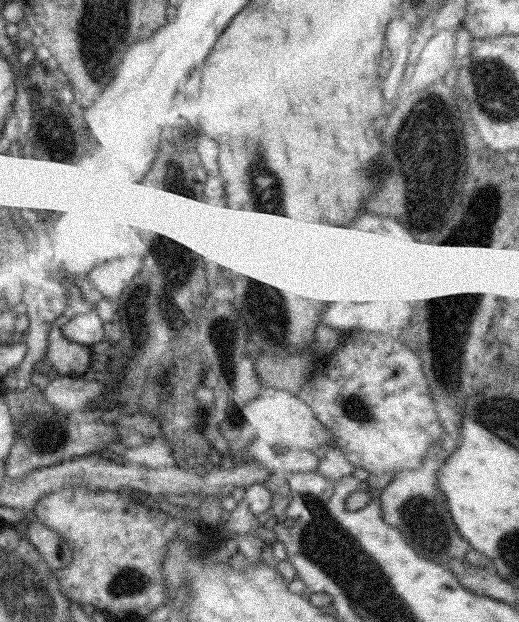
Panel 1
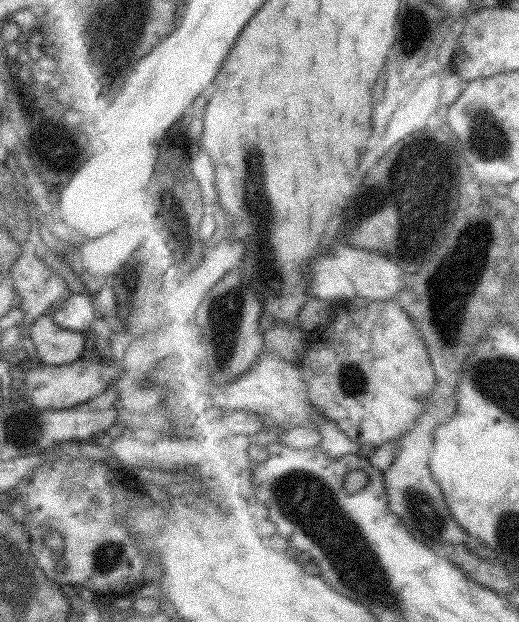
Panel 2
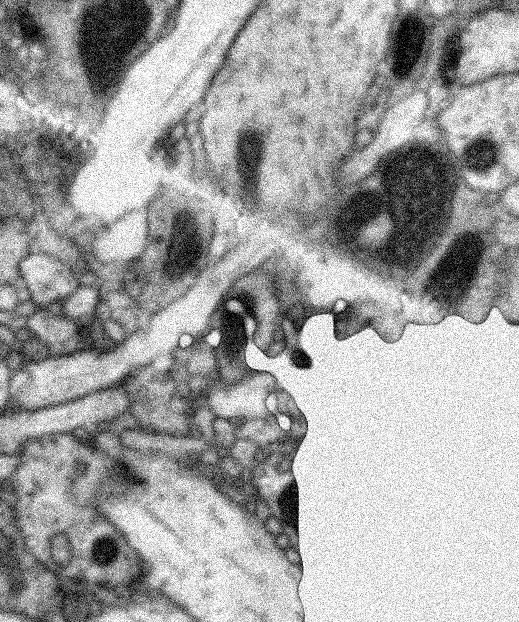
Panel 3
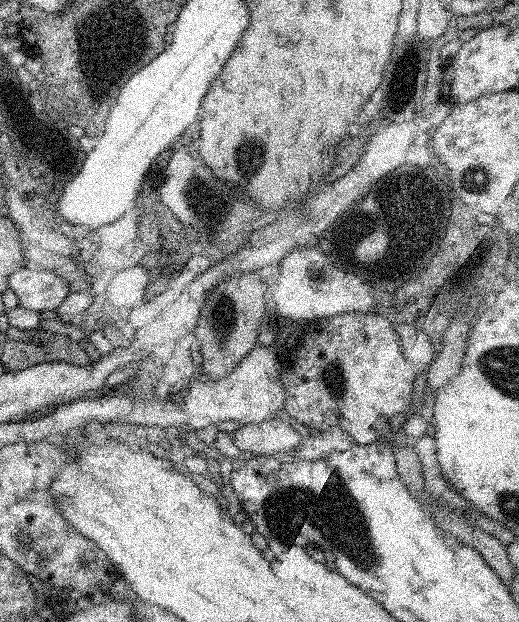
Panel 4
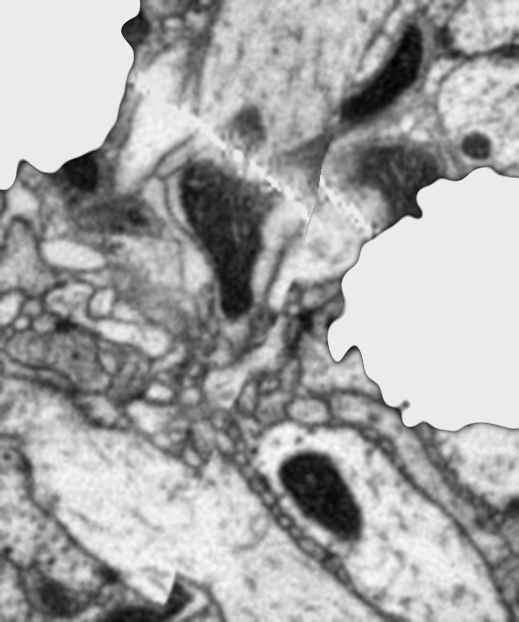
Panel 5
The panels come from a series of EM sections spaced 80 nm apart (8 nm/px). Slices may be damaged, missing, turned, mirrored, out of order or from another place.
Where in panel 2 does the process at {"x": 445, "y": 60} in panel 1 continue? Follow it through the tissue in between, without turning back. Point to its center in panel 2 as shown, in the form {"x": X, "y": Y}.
{"x": 424, "y": 101}

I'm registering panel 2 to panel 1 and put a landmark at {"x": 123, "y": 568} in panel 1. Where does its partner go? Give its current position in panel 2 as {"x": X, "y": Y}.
{"x": 114, "y": 544}

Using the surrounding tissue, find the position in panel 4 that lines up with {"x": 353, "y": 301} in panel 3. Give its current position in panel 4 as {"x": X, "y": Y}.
{"x": 335, "y": 316}

